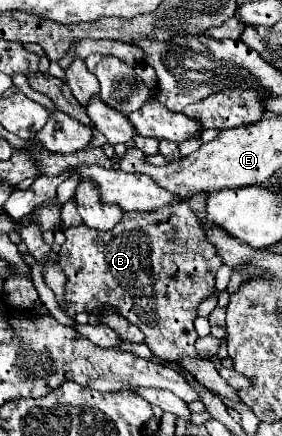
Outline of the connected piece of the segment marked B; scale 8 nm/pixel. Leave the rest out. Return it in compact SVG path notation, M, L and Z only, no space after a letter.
M179 202L175 206L159 208L153 212L125 214L119 226L105 232L91 230L87 224L69 226L63 232L67 240L59 252L59 266L63 266L63 274L67 274L67 286L65 298L63 302L59 302L61 310L65 310L69 316L75 316L79 312L93 312L103 306L119 310L119 314L123 314L145 334L147 346L157 356L179 362L187 372L197 378L197 382L201 382L209 390L215 390L231 400L239 400L237 392L219 376L213 362L195 354L195 342L199 338L193 328L193 320L197 318L195 310L203 298L215 292L215 274L223 260L215 252L215 248L205 242L203 230L187 204L183 206L183 202Z

